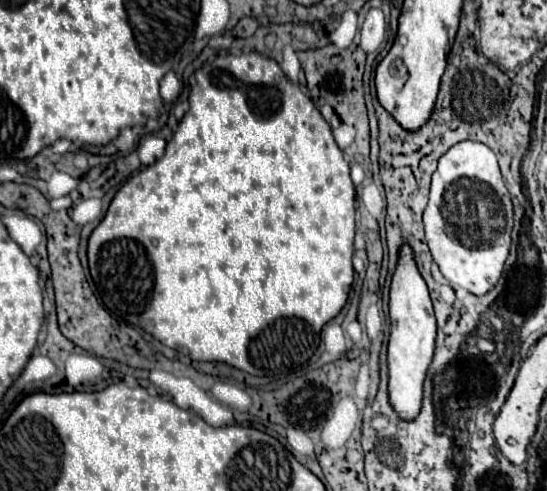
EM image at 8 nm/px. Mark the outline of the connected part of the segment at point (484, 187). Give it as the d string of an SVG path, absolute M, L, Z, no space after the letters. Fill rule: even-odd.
M479 141L455 143L441 155L439 167L433 173L429 203L423 211L425 239L435 263L458 300L465 299L468 293L485 295L501 277L511 245L507 213L501 213L501 183L495 153ZM479 213L495 213L489 223L499 223L499 229L481 229Z

